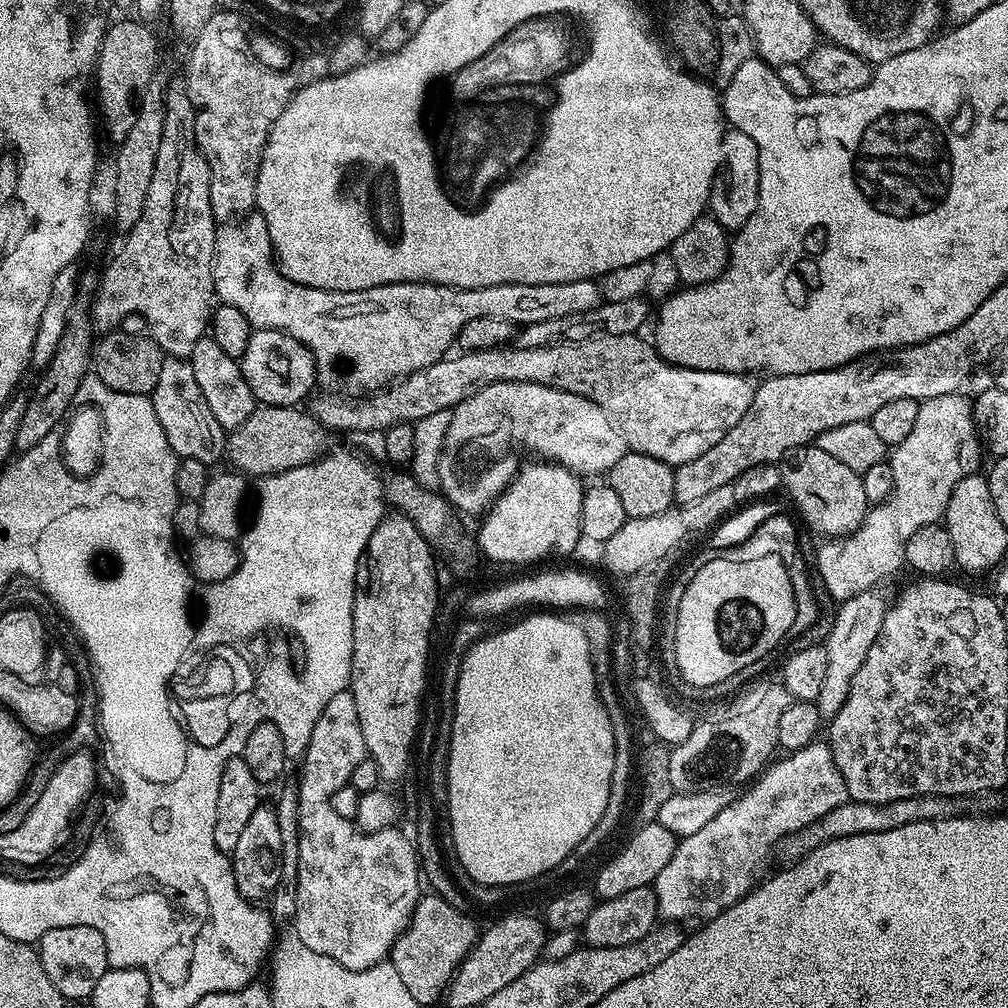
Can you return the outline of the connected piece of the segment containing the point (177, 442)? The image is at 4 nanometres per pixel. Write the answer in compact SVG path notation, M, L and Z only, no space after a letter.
M165 355L162 371L158 374L158 386L150 395L154 414L158 414L158 422L162 422L166 442L170 442L177 457L194 458L212 466L219 456L221 459L225 455L226 430L220 425L218 418L214 418L210 406L206 406L206 398L202 398L202 389L198 387L194 370L187 359Z

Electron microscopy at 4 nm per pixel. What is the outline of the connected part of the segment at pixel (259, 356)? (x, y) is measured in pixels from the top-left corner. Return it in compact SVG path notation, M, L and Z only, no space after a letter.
M269 328L255 329L250 342L246 342L246 354L242 354L239 361L246 386L250 386L257 402L269 408L294 408L303 405L303 400L307 401L313 395L312 387L317 387L318 384L316 363L310 350L285 332Z

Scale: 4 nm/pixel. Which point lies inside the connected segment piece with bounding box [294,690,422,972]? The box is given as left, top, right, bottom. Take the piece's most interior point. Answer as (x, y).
(356, 891)

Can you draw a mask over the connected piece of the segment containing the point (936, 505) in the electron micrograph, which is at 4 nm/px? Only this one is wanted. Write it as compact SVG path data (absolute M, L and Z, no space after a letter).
M963 391L942 394L938 398L923 401L918 410L918 418L914 421L914 430L910 430L908 437L890 452L890 465L892 468L893 488L887 500L869 507L864 521L858 526L856 532L849 536L829 539L816 552L814 568L820 571L820 580L824 588L836 599L843 602L854 598L863 592L873 591L887 576L895 574L899 568L905 567L904 555L906 542L910 537L922 530L922 526L935 524L941 519L950 502L950 494L954 494L954 486L962 482L962 478L977 475L980 469L980 448L982 452L982 437L978 425L972 418L971 399L964 397Z

